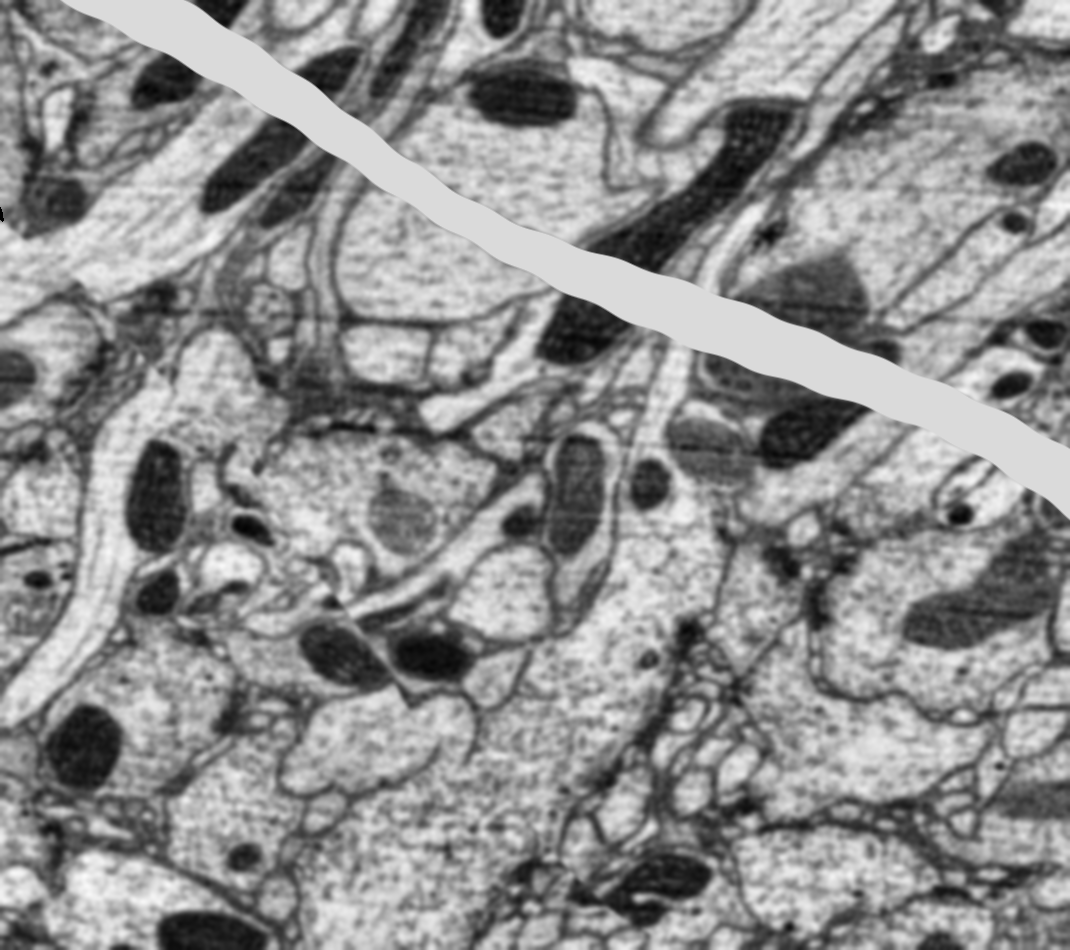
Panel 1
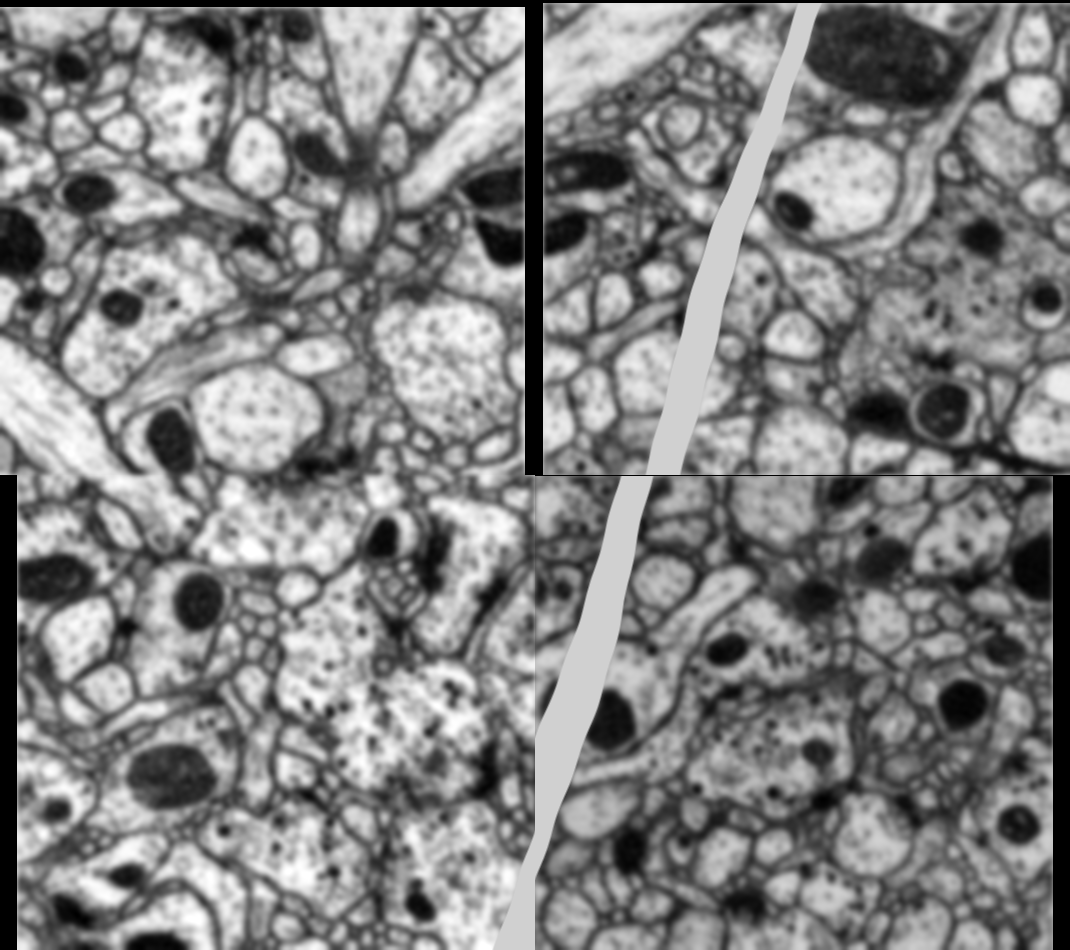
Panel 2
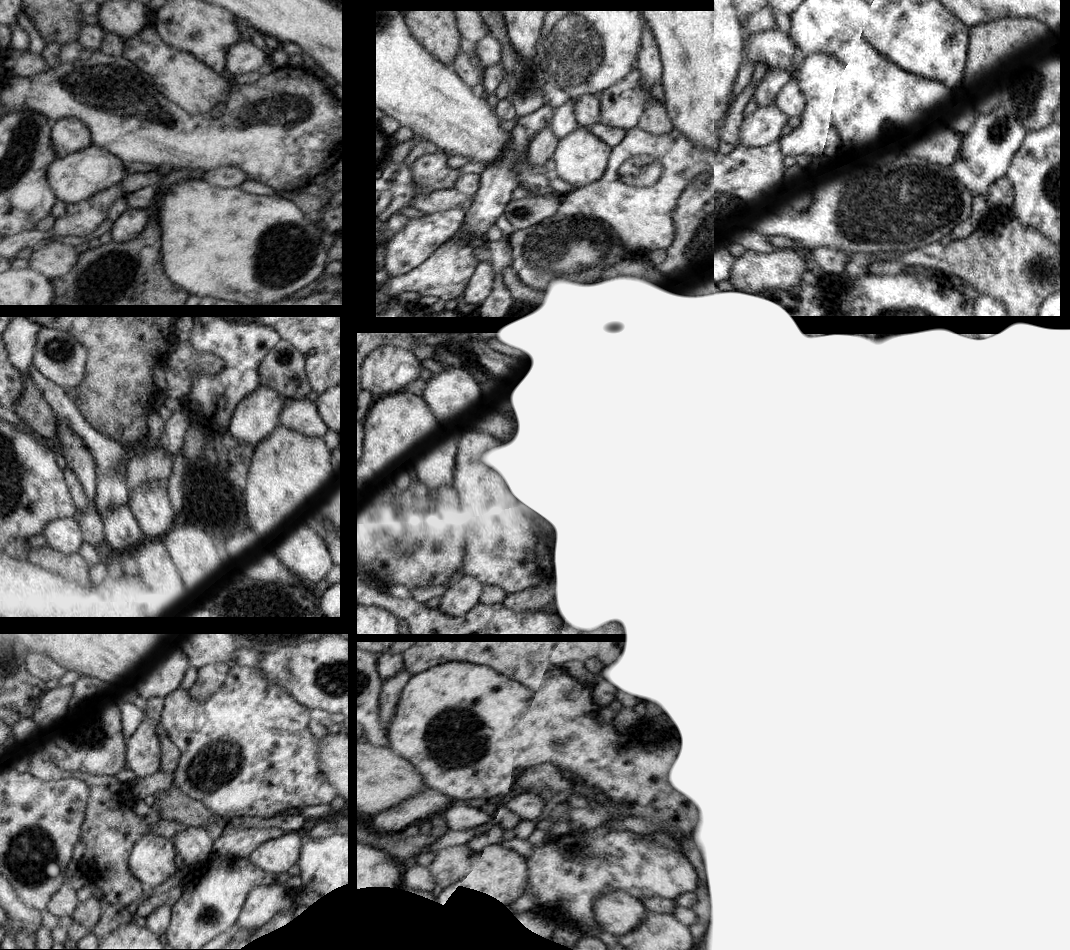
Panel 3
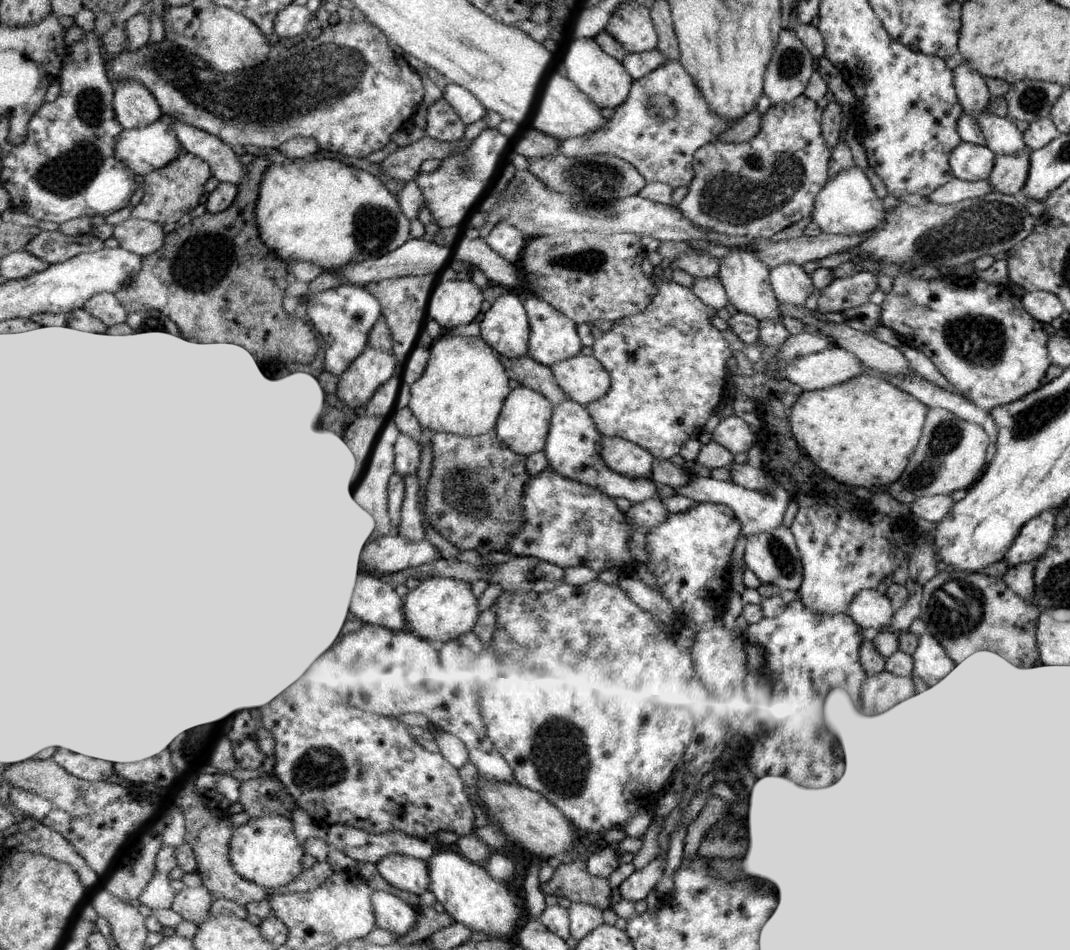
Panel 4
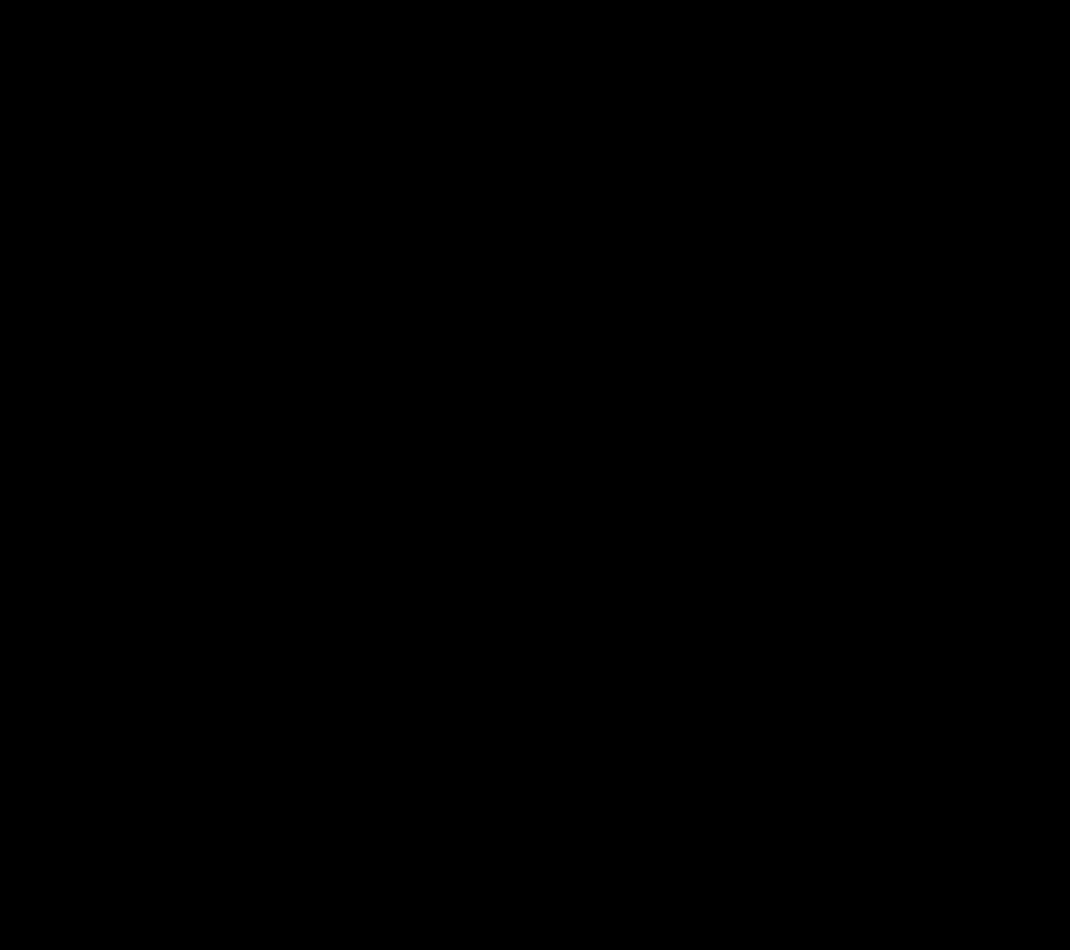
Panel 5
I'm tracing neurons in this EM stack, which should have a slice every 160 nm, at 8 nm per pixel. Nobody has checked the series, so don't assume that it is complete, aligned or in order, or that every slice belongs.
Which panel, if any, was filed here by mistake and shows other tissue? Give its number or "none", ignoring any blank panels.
1

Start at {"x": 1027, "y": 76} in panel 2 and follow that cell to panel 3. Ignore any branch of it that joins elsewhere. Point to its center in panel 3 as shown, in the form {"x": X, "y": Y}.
{"x": 79, "y": 177}

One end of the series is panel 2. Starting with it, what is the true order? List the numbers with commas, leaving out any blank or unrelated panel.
2, 4, 3

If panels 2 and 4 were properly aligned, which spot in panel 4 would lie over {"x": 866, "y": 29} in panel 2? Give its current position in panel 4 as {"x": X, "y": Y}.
{"x": 291, "y": 65}

